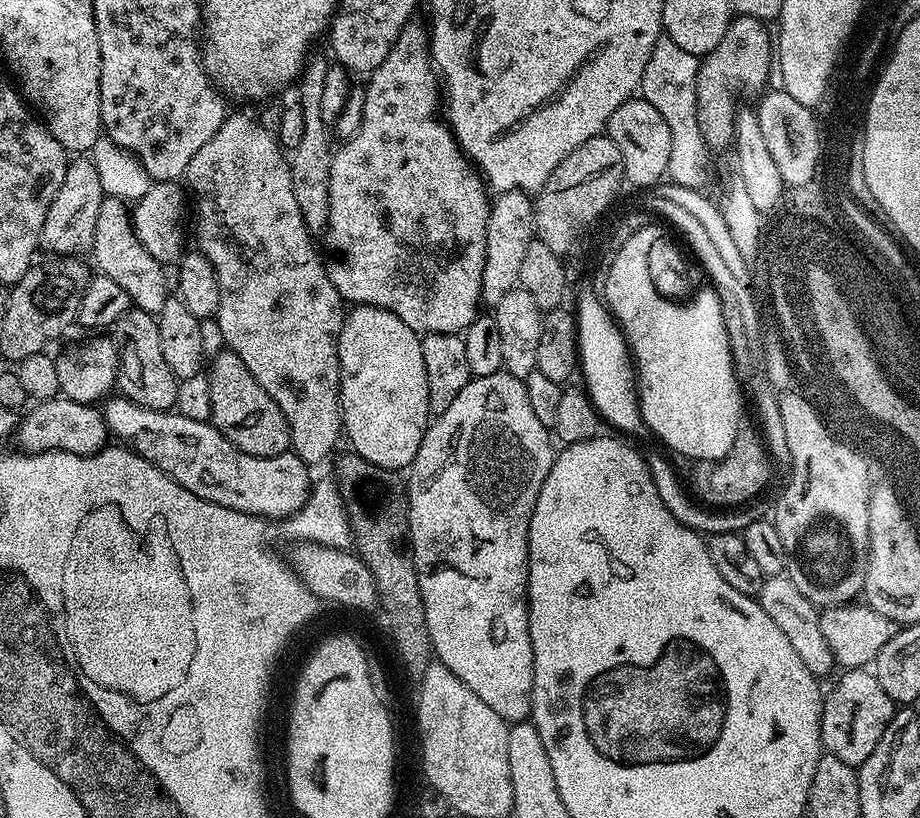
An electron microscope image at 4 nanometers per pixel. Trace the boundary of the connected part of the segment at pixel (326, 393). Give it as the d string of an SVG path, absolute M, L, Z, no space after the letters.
M240 112L234 113L233 116L231 113L225 115L218 134L214 134L214 138L210 138L210 142L206 142L206 146L202 146L202 150L198 150L198 154L194 154L194 158L190 158L183 179L188 180L188 186L186 184L187 191L189 193L191 193L190 191L196 192L195 247L208 259L216 275L218 310L214 317L214 323L220 327L221 338L228 343L225 344L227 351L238 354L238 358L242 358L246 370L250 370L250 374L254 374L258 386L262 386L262 390L266 390L266 394L270 394L270 398L274 398L278 410L282 410L282 414L288 423L288 443L291 451L295 452L296 457L304 461L305 464L315 466L319 460L324 460L331 454L336 439L341 439L342 436L340 422L340 363L336 360L336 338L340 334L340 325L342 323L342 311L340 312L342 301L328 280L328 273L321 257L319 260L316 257L315 250L312 249L313 237L310 235L308 227L304 225L302 212L298 206L298 198L294 198L285 149L281 148L279 139L273 133L266 131L262 127L259 119L252 117L251 120L250 117L243 116Z

